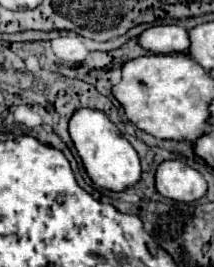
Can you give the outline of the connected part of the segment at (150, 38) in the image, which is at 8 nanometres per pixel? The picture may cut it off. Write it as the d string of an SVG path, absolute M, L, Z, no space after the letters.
M179 25L149 27L137 37L139 45L151 53L183 53L189 49L189 31Z

